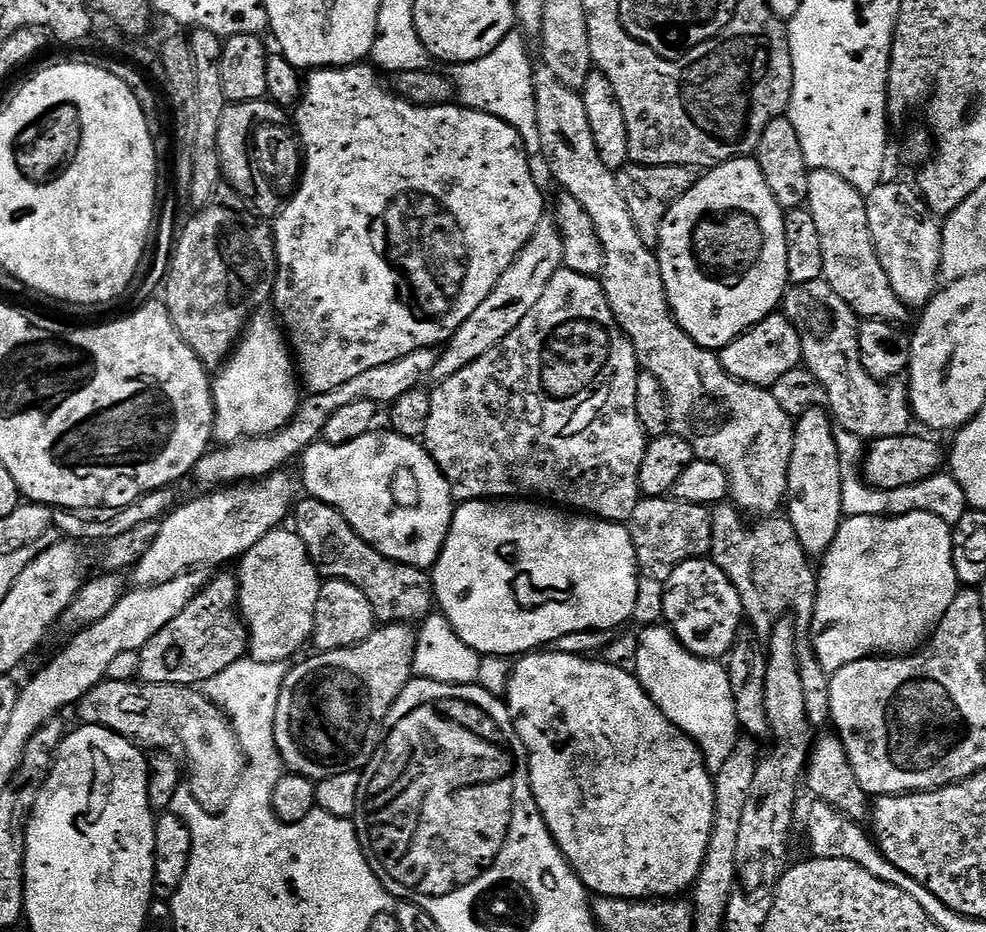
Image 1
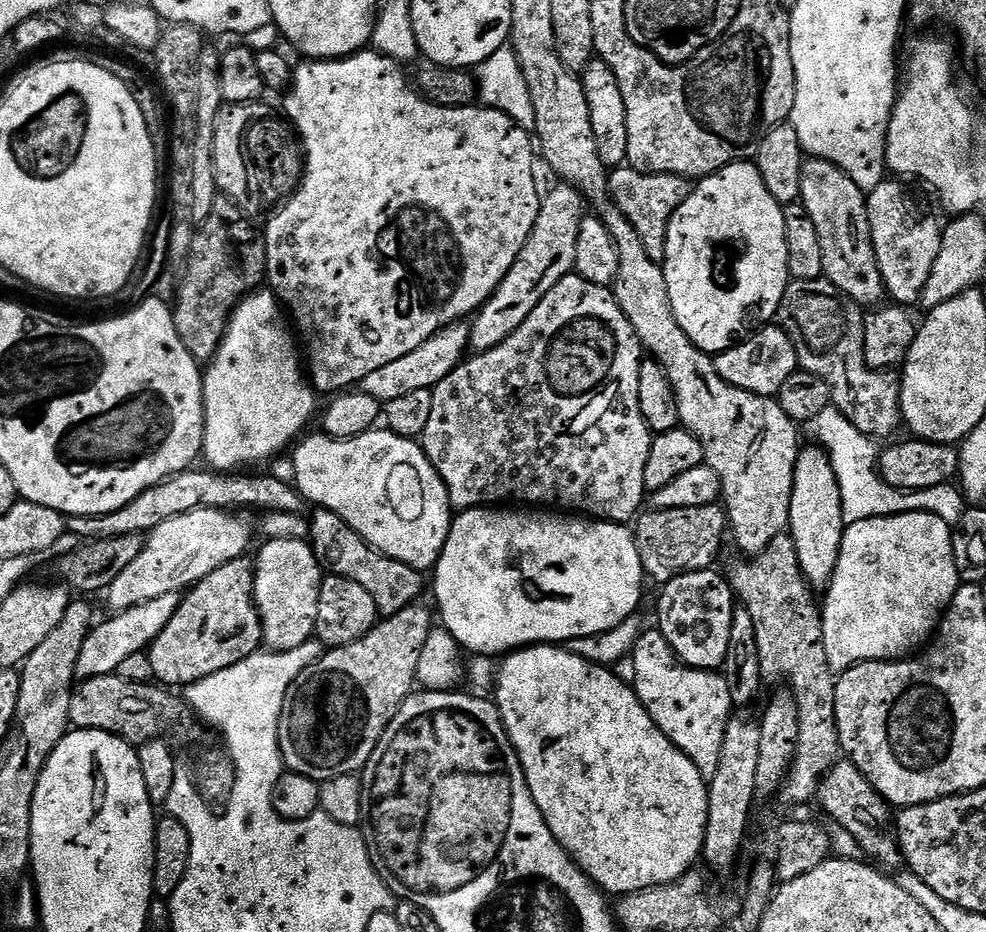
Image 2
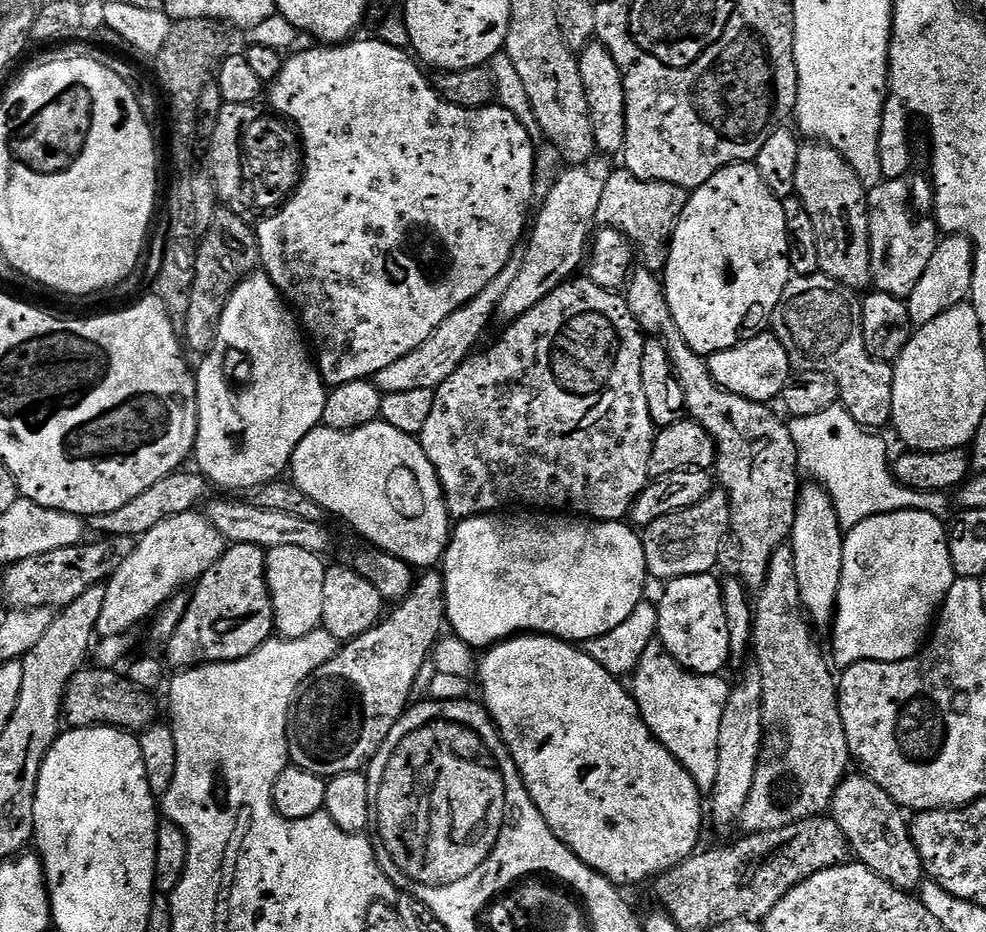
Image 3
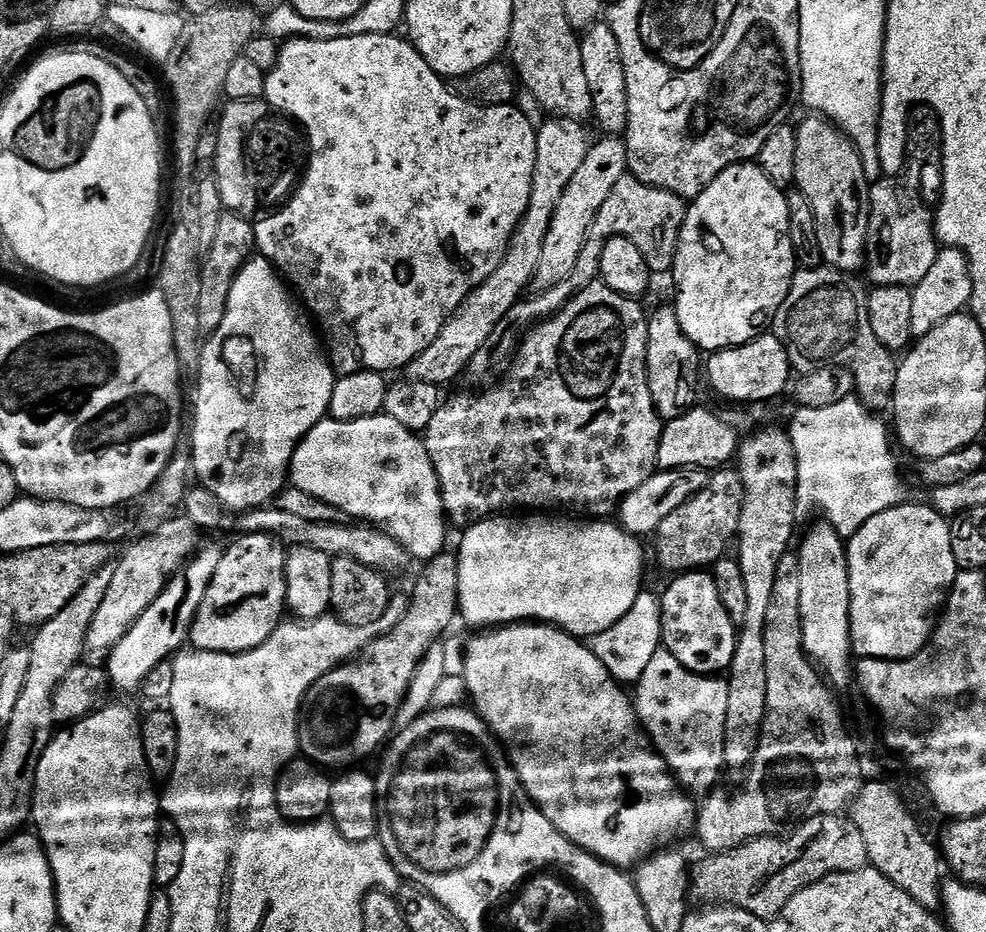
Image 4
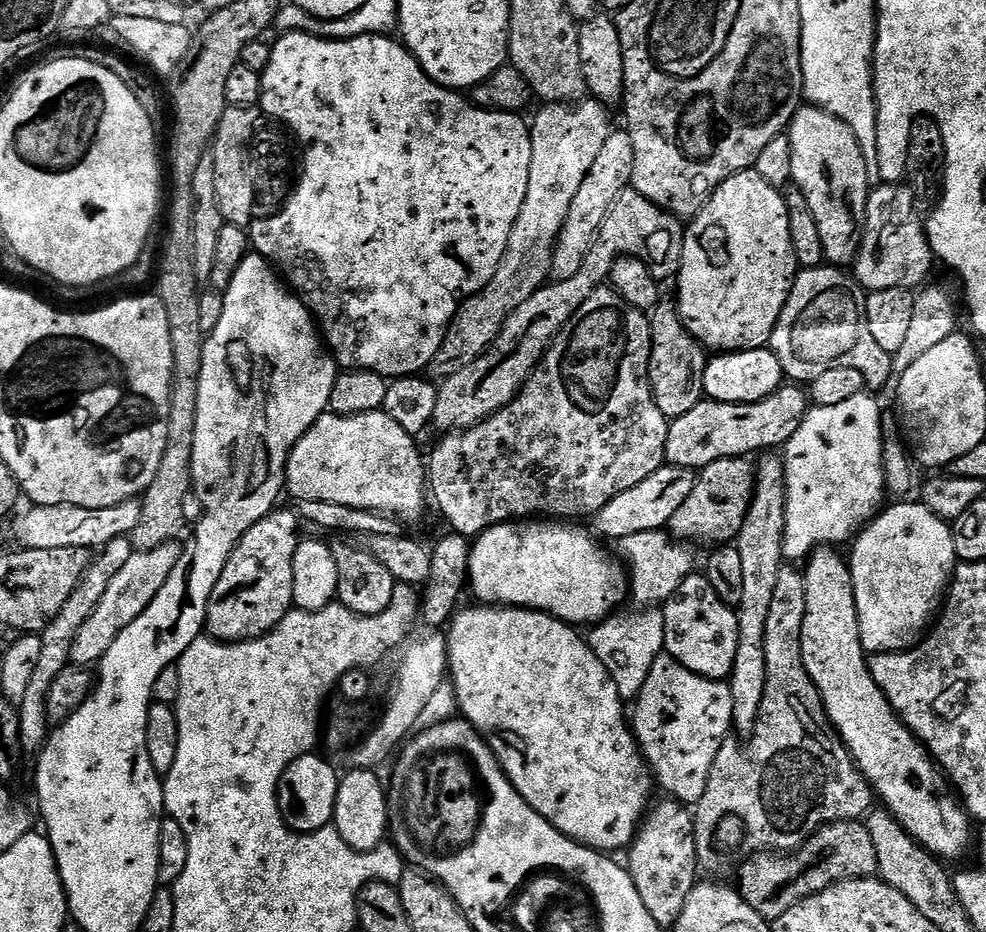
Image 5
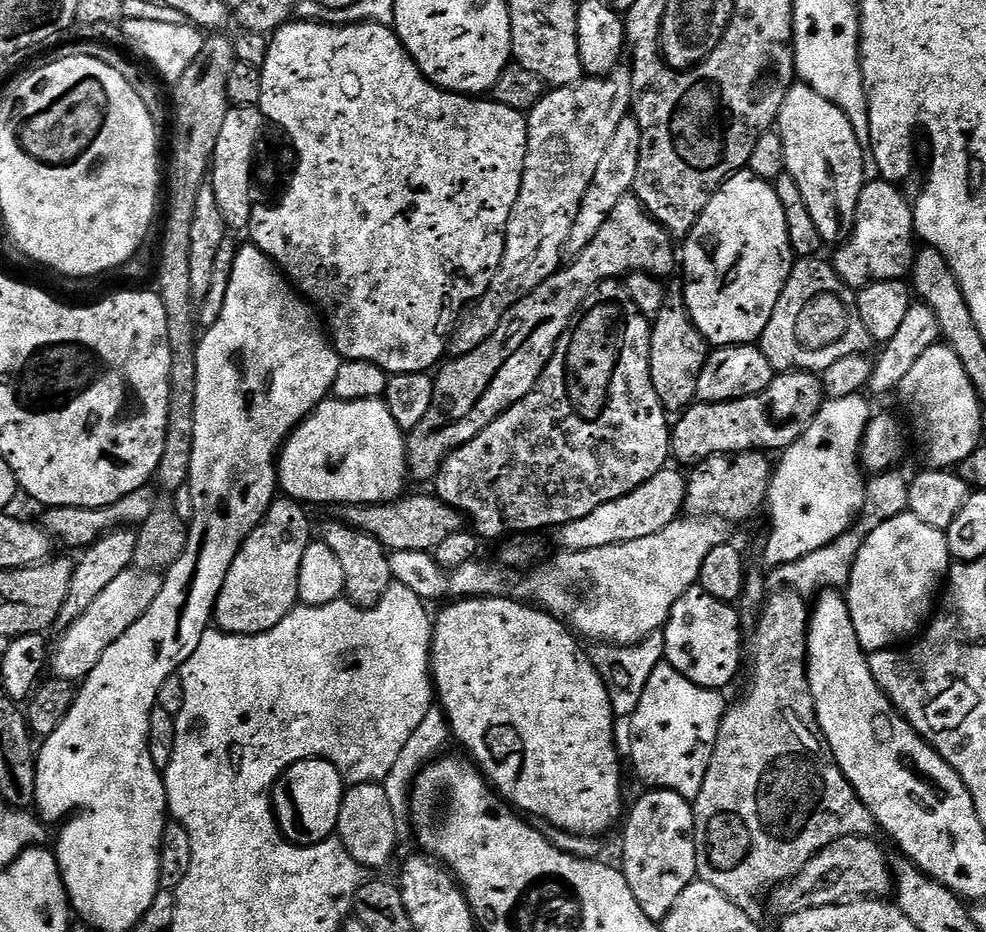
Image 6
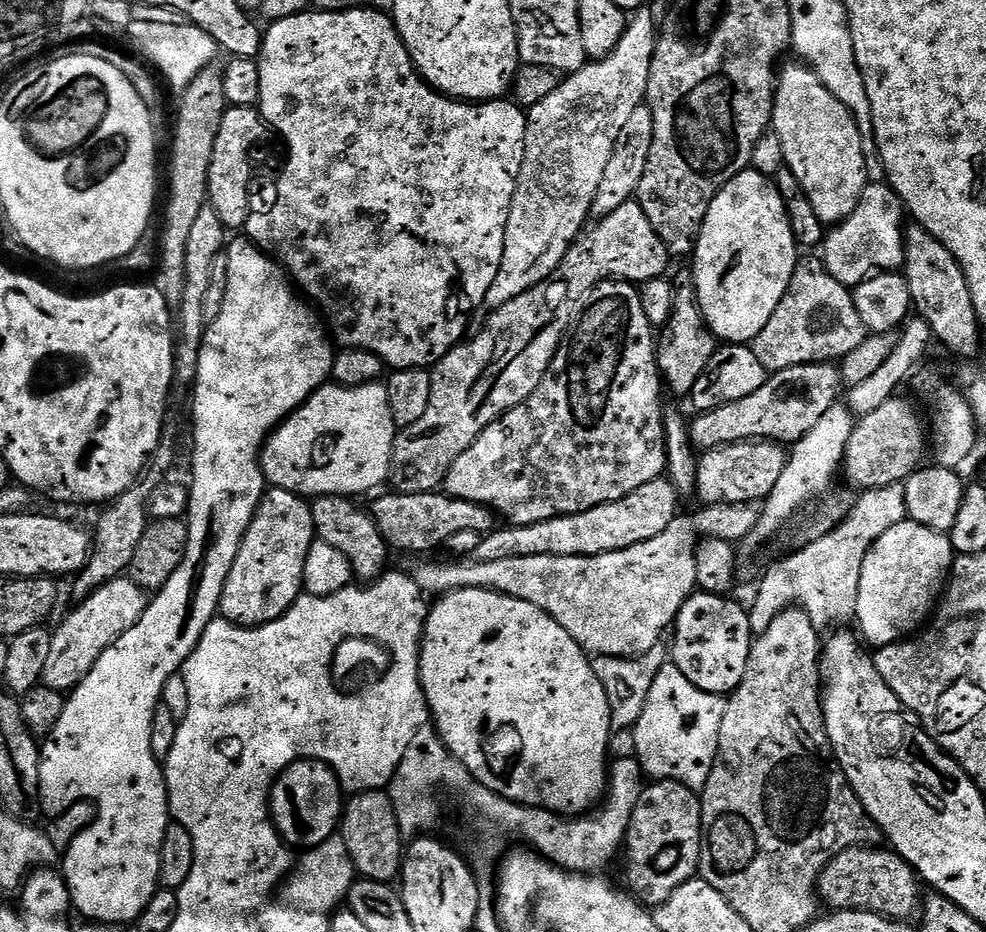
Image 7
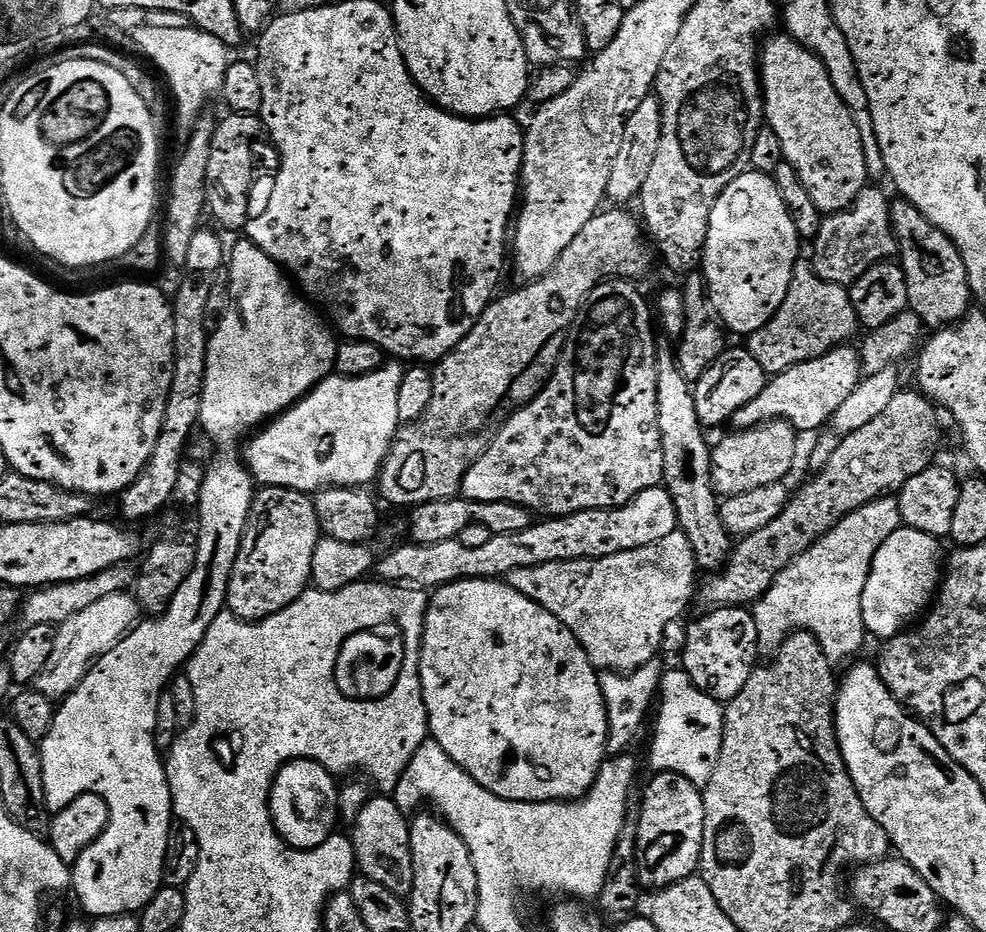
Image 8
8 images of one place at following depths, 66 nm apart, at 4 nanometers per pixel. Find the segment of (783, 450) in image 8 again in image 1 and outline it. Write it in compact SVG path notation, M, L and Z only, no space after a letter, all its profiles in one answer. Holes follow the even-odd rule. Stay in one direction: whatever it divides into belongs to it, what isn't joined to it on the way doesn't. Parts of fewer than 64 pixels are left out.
M641 498L626 527L634 542L639 571L645 577L657 576L660 582L682 562L707 557L712 550L712 513L703 504L687 504L675 498Z

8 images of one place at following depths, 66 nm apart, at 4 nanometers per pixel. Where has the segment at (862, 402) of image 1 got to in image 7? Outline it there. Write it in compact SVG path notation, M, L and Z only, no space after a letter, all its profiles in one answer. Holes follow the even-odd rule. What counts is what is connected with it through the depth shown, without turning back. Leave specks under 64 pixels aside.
M801 259L794 270L794 278L790 278L790 286L786 286L782 302L778 302L778 310L774 310L774 318L766 322L766 330L758 334L750 347L758 362L762 362L762 366L767 368L769 373L773 373L786 370L790 366L839 362L846 354L850 354L852 347L862 346L865 335L866 329L862 318L858 318L858 306L854 306L850 289L828 273L823 259Z

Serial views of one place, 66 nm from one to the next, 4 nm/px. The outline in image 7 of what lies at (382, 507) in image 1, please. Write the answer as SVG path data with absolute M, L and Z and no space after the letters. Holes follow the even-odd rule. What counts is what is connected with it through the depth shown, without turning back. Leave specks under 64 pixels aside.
M329 382L324 385L324 387L320 388L315 392L312 397L302 405L296 412L293 412L291 416L288 417L287 420L284 421L283 424L280 425L279 428L276 429L275 432L272 433L271 436L268 437L268 441L264 443L264 447L260 453L260 465L264 468L264 478L265 481L273 488L281 488L282 490L290 490L294 494L298 494L299 496L303 496L305 498L315 498L318 496L346 496L349 498L360 498L360 495L363 492L372 492L375 493L377 490L375 488L380 488L383 484L387 485L390 480L390 473L392 471L392 447L396 444L396 433L398 429L396 427L396 423L392 420L392 415L390 414L390 402L388 401L388 390L387 387L383 383L377 382L375 384L367 384L366 386L358 386L357 388L341 388L339 384L335 382Z

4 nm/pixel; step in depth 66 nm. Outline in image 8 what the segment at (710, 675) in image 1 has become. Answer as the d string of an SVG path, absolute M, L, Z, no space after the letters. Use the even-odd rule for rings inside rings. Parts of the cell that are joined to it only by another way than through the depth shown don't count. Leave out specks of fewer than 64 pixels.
M683 670L665 671L660 679L658 696L658 707L654 712L656 733L652 736L652 749L648 752L653 769L682 774L682 778L690 778L690 782L701 786L709 784L718 766L718 754L722 754L725 705L698 690Z

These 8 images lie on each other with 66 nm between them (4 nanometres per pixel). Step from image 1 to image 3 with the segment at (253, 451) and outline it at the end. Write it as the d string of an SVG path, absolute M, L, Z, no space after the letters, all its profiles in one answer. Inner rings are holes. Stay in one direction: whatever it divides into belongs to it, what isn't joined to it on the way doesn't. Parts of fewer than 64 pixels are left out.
M519 255L510 257L508 265L500 271L498 278L494 278L494 282L490 282L490 286L486 286L486 290L482 290L482 294L454 310L454 314L450 314L450 318L446 318L446 322L442 322L442 326L438 326L438 330L434 330L434 334L430 334L430 338L422 342L422 346L406 354L406 358L398 358L398 362L393 362L386 366L386 370L378 373L374 377L374 383L381 393L384 396L393 396L406 394L410 390L435 390L442 382L446 382L446 378L450 378L450 374L454 374L454 370L458 370L458 366L462 366L473 355L475 348L472 347L483 338L492 319L497 319L502 298L506 298L506 290L510 290L514 278L518 278L521 263Z

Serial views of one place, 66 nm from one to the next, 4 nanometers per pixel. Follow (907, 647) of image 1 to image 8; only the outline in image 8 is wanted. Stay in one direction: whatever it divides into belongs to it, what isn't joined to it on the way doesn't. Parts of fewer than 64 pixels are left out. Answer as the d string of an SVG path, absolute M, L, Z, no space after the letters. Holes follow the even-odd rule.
M902 526L878 550L866 582L862 598L862 618L865 629L887 642L900 635L913 623L915 616L923 617L929 611L938 585L942 580L941 541L922 530Z

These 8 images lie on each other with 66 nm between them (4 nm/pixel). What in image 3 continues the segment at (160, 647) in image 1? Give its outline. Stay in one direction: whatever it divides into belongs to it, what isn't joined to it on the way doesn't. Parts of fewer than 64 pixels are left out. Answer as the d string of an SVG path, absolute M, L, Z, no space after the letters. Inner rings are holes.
M236 542L225 547L223 556L198 583L191 589L188 609L178 622L172 636L167 637L169 669L183 670L198 668L202 664L221 664L234 662L254 654L267 640L273 639L274 621L272 619L272 596L268 592L268 557L265 549L257 544Z

